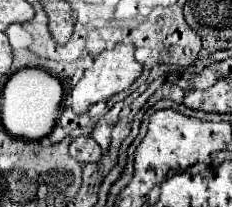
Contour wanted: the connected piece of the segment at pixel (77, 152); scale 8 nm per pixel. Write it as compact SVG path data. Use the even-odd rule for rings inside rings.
M85 135L75 137L71 141L71 145L69 145L69 153L71 153L71 157L75 157L81 163L97 163L101 159L101 155L103 155L101 147L89 135L87 137Z

